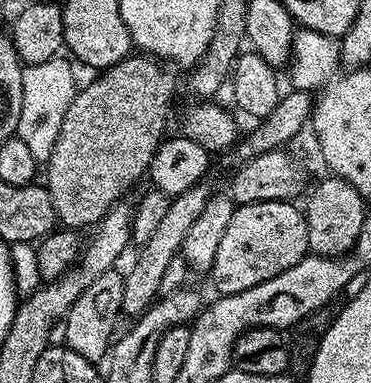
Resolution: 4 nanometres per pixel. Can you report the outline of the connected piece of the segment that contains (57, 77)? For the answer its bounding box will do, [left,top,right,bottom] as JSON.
[16,56,76,164]

